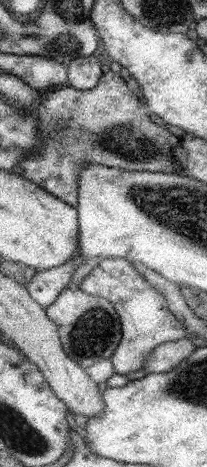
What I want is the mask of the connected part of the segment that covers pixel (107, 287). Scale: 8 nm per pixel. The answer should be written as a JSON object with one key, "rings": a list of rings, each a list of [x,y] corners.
{"rings":[[[101,258],[89,274],[75,286],[84,293],[93,294],[94,297],[106,298],[112,303],[122,320],[122,339],[117,351],[112,357],[113,371],[118,375],[144,368],[144,361],[157,345],[182,339],[188,336],[185,326],[173,316],[168,308],[168,303],[163,294],[158,293],[137,270],[133,269],[130,262],[124,258]]]}

